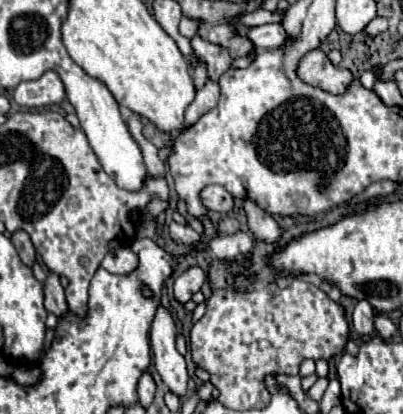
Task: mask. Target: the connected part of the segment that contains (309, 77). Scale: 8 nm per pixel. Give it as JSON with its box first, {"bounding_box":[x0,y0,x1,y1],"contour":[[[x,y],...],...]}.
{"bounding_box":[296,48,352,94],"contour":[[[320,48],[310,50],[300,58],[296,74],[306,84],[318,86],[332,94],[342,94],[346,86],[352,82],[352,72],[334,66]]]}

